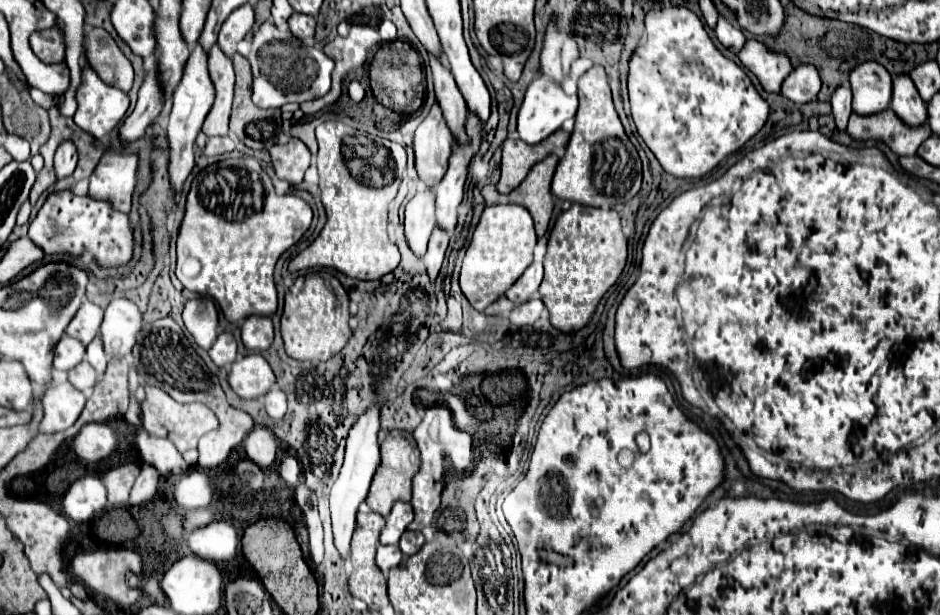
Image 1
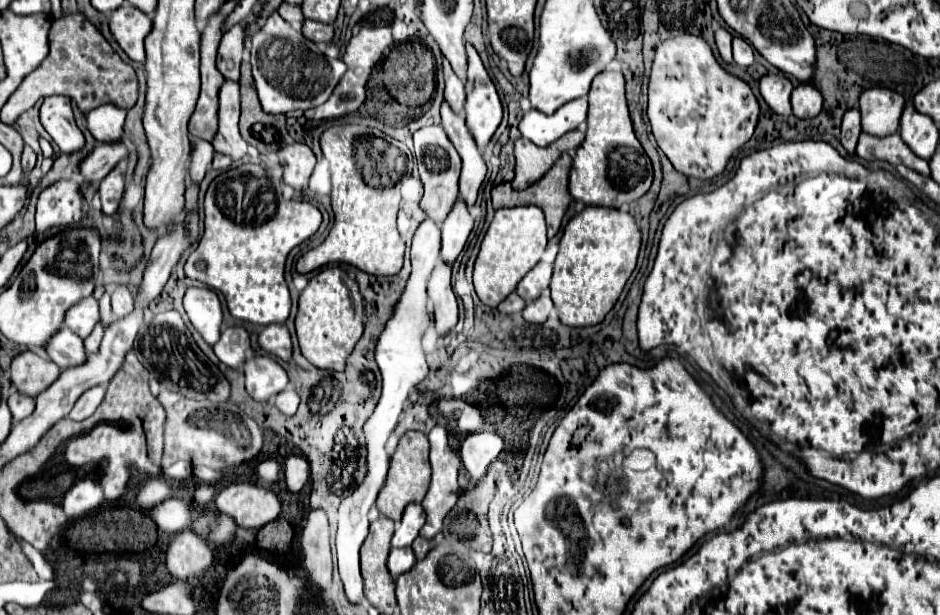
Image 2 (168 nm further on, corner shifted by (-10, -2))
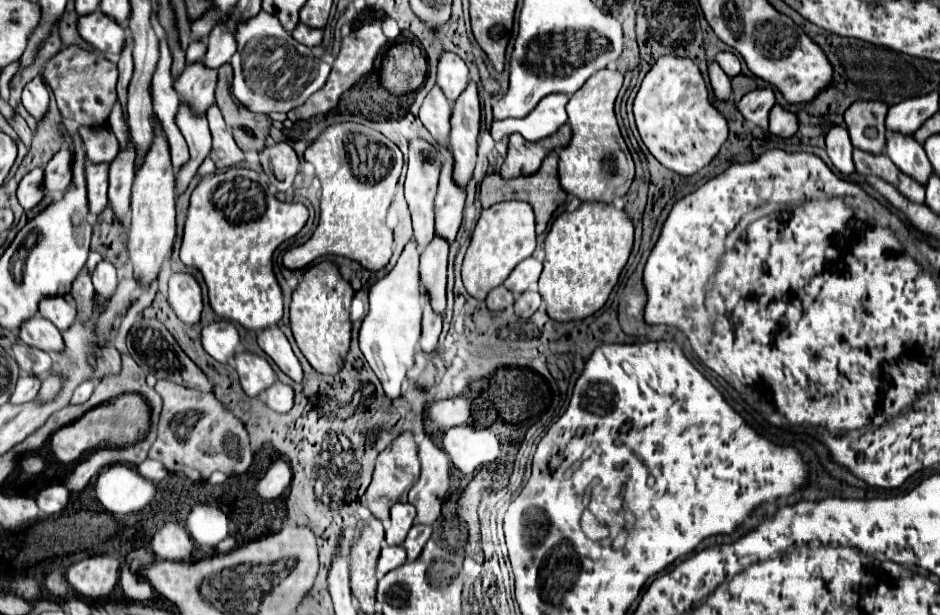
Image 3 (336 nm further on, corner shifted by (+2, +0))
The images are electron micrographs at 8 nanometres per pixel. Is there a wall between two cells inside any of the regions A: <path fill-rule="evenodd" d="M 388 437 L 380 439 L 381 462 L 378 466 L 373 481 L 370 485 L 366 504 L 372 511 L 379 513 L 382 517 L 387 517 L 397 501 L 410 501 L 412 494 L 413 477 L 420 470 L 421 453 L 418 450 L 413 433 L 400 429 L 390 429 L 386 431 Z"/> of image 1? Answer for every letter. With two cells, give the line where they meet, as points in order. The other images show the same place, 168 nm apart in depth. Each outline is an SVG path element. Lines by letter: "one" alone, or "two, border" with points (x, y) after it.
A: one

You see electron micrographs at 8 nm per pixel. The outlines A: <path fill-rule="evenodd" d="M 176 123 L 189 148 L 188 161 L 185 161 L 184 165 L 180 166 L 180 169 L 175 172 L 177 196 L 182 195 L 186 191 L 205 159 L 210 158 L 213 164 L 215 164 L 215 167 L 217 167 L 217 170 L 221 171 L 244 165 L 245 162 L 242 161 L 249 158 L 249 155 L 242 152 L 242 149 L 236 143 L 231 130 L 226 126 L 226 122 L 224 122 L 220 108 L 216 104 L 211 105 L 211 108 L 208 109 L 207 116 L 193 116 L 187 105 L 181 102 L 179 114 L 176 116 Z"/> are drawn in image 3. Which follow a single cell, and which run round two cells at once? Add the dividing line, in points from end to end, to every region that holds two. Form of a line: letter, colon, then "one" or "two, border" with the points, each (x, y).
A: two, border (207, 116), (206, 120), (212, 139), (208, 153), (209, 157)

